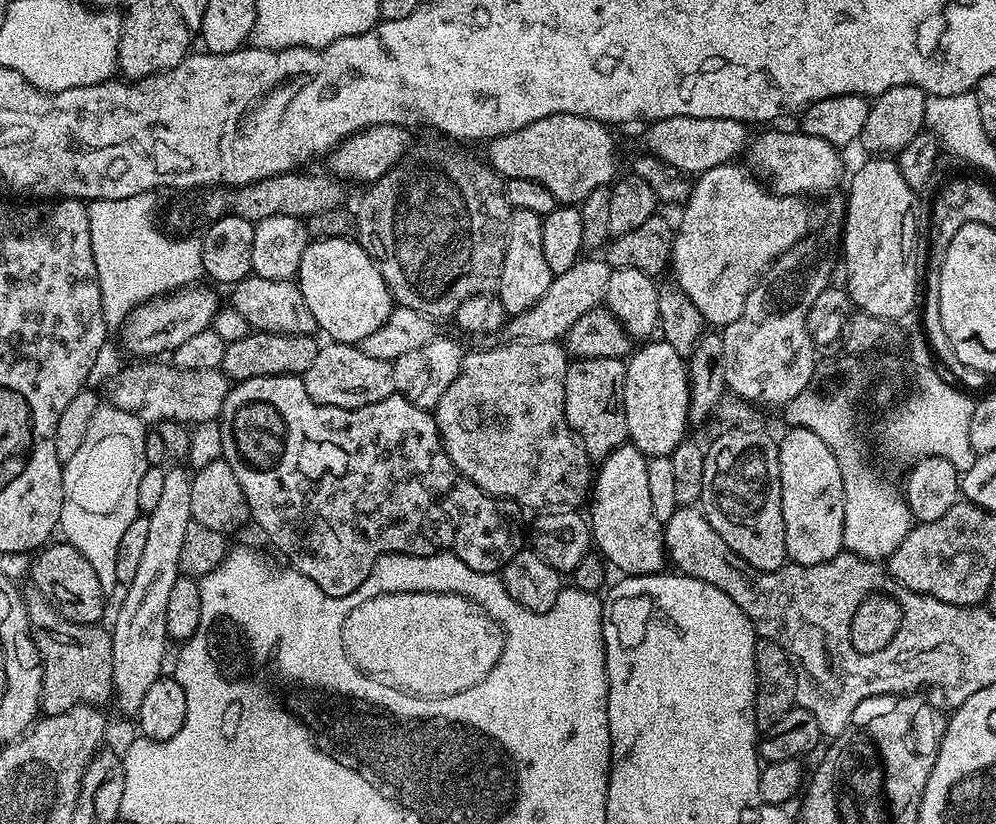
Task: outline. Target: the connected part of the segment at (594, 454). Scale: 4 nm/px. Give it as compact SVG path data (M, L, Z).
M614 358L573 359L566 370L564 409L568 425L586 446L589 457L599 462L628 440L624 409L624 360Z

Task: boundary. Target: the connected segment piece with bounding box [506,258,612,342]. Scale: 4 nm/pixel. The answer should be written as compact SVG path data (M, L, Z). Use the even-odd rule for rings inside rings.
M607 259L577 260L574 266L570 266L570 270L566 270L566 274L553 276L550 290L546 290L546 294L542 294L542 298L538 298L538 302L534 302L530 310L509 319L506 332L509 332L512 340L534 342L556 342L567 337L570 326L574 326L574 322L578 322L578 318L586 314L586 310L594 310L604 304L611 273L612 268L608 265Z

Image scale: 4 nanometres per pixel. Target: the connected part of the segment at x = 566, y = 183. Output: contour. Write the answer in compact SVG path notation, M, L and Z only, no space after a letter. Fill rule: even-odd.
M554 114L522 126L510 134L493 136L487 141L487 163L508 180L526 178L538 182L554 194L564 206L579 206L594 190L608 188L617 179L616 144L612 141L609 125L599 120L574 114Z

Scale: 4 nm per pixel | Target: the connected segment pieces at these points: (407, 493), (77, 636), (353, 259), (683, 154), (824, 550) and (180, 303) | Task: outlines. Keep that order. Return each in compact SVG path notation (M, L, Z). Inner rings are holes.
M263 376L233 383L228 390L228 397L218 417L220 424L219 455L234 470L234 478L238 478L238 486L242 486L242 494L248 503L251 519L268 535L268 540L285 556L287 563L306 578L313 580L328 596L345 596L356 592L362 582L372 573L372 567L380 556L391 552L405 552L411 556L428 556L432 552L453 552L466 566L479 572L499 573L510 558L517 556L526 544L525 513L513 500L501 500L488 496L474 482L470 482L450 462L444 452L444 443L440 441L440 431L436 425L436 417L429 409L419 408L411 404L405 396L393 394L382 398L382 402L374 402L361 408L331 408L325 404L314 402L310 394L306 394L306 386L299 376Z
M35 587L22 592L28 608L28 623L32 626L32 641L40 651L43 668L40 712L45 716L62 714L79 704L104 706L114 696L112 686L112 637L107 627L100 624L75 624L62 618Z
M326 238L325 240L313 239L307 250L302 254L298 283L302 290L302 298L306 298L306 306L314 314L317 329L328 335L329 341L337 344L359 345L378 326L382 326L391 314L394 301L386 282L380 273L380 265L369 256L368 251L352 238Z
M662 118L651 121L644 132L647 155L662 158L670 166L685 174L699 174L714 170L714 166L731 164L750 143L749 125L730 118Z
M792 426L787 429L789 432L779 437L780 446L780 481L782 482L782 518L786 522L786 550L788 560L794 564L821 564L830 558L834 558L844 548L844 483L842 482L842 470L838 466L838 458L826 446L826 442L809 428Z
M189 286L179 292L170 292L167 296L156 296L137 306L128 315L119 332L124 339L125 350L132 358L160 358L163 352L171 354L178 346L182 346L182 342L194 338L194 334L202 334L202 330L213 327L213 320L222 308L222 303L211 292L211 287L200 287Z

